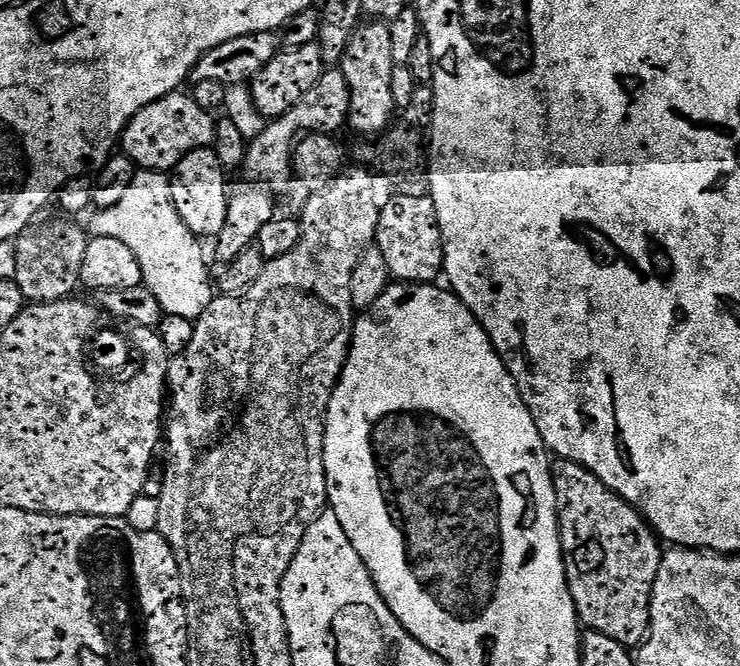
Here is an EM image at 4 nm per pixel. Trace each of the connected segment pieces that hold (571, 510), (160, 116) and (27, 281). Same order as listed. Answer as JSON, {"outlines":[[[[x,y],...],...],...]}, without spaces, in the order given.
{"outlines":[[[[556,462],[551,465],[552,485],[556,495],[556,517],[560,523],[560,549],[564,552],[564,569],[568,579],[568,589],[574,598],[576,615],[580,617],[580,623],[585,629],[592,629],[598,634],[604,634],[612,638],[614,642],[623,644],[625,648],[632,650],[644,643],[648,637],[648,623],[650,622],[650,602],[656,575],[660,569],[662,559],[662,544],[655,532],[648,527],[648,521],[636,511],[632,505],[620,499],[615,492],[611,492],[600,479],[592,472],[587,472],[581,464],[569,464],[567,462]]],[[[180,90],[171,92],[158,102],[146,106],[124,127],[122,152],[137,169],[144,168],[145,173],[168,174],[177,169],[192,151],[211,149],[215,145],[218,124],[212,121],[211,114],[198,101],[182,93]]],[[[36,228],[25,231],[15,241],[16,274],[15,281],[21,297],[32,306],[58,304],[69,299],[75,288],[81,287],[83,258],[89,243],[80,228]]]]}

